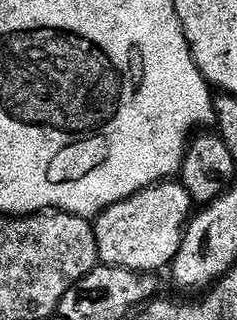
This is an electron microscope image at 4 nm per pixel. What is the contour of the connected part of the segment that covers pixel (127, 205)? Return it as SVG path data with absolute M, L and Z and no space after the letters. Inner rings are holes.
M164 180L155 186L150 186L133 196L129 196L125 200L121 200L117 204L113 204L93 222L100 263L105 266L125 268L126 270L166 271L181 248L183 232L187 229L192 214L193 203L191 196L183 186L182 181L179 180Z

